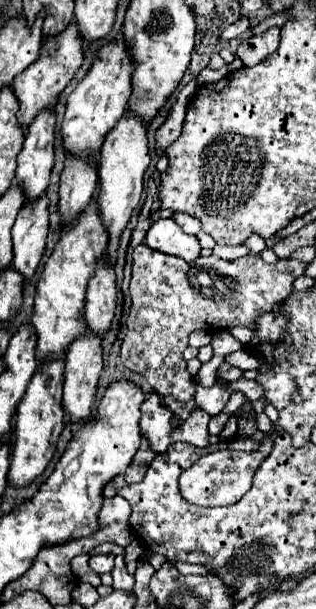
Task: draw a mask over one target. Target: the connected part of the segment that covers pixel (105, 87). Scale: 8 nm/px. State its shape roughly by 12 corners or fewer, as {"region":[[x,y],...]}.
{"region":[[117,39],[67,99],[65,151],[95,165],[127,111],[133,59]]}

